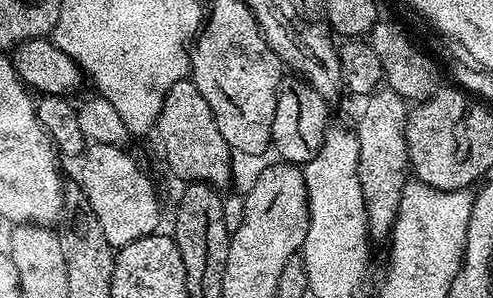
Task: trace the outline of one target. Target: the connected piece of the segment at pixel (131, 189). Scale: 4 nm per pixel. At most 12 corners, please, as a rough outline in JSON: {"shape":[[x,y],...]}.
{"shape":[[90,144],[81,190],[114,247],[162,228],[127,149]]}

